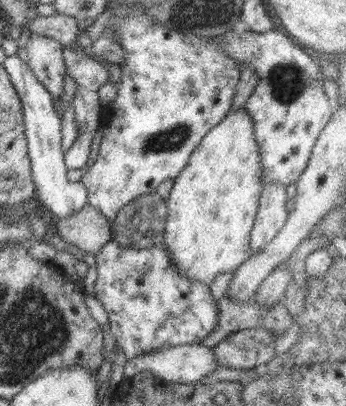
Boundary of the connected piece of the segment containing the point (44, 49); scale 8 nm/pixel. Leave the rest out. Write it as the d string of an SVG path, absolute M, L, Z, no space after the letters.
M25 27L16 42L19 47L16 56L29 67L29 70L33 73L33 77L35 77L35 79L37 79L37 81L49 91L54 103L59 102L64 90L65 76L67 76L62 53L64 46L51 37L45 37L41 34L33 33Z

